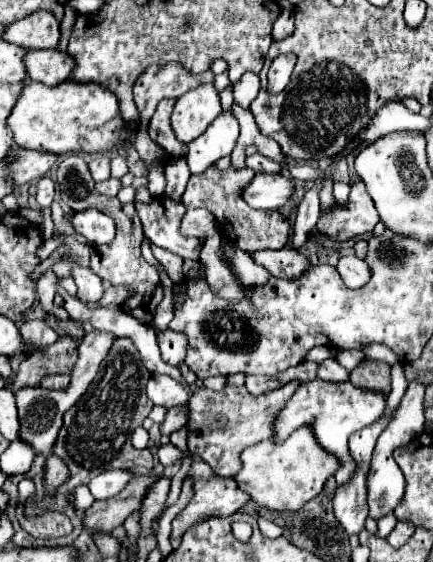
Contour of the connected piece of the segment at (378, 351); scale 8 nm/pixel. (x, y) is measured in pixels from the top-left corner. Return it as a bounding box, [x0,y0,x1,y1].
[362,344,398,366]

